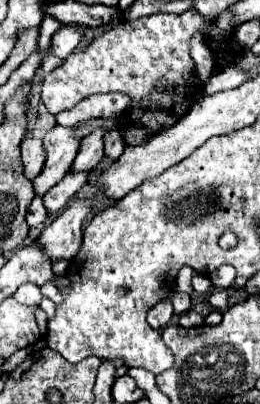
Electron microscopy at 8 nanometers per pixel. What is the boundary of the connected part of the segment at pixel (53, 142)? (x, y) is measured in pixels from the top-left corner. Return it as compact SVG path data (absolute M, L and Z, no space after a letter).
M56 125L44 135L42 143L46 151L46 163L44 163L42 173L32 179L32 187L36 195L40 197L46 195L72 167L72 161L80 147L80 139L76 139L74 131L76 127Z

